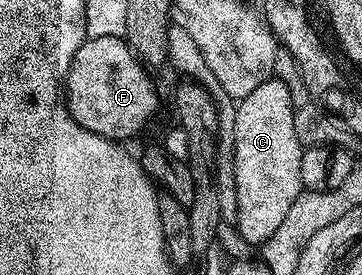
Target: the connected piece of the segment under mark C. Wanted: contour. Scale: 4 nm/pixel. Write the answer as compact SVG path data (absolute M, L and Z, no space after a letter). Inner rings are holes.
M277 79L260 83L252 95L241 98L237 102L235 121L235 179L236 179L236 207L238 218L236 227L238 233L254 247L261 246L280 227L280 222L287 217L292 203L304 191L300 183L300 159L304 146L296 135L294 126L294 104L292 95L288 95L288 87Z

